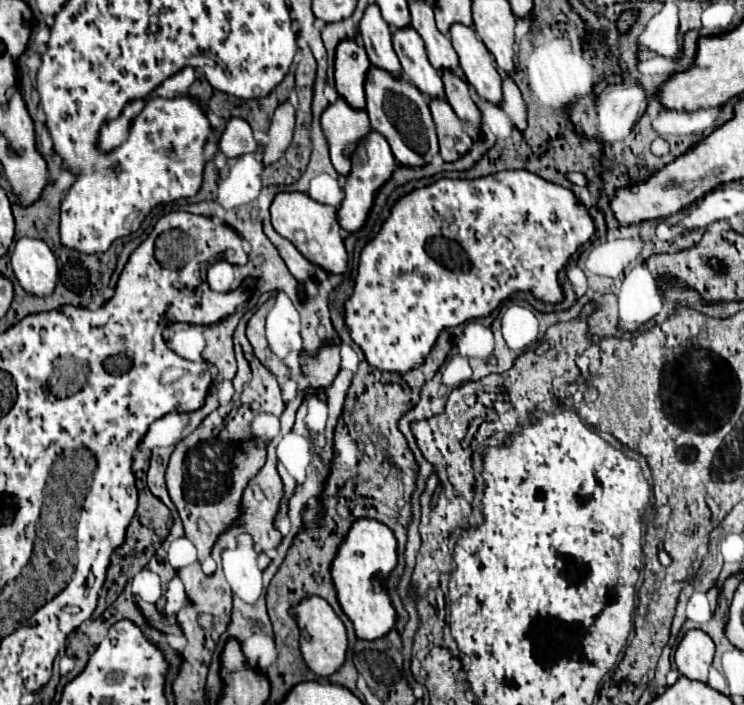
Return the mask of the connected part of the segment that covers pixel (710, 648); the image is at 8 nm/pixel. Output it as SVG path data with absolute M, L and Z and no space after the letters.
M688 630L678 642L674 662L682 676L708 682L708 668L714 658L714 642L702 630Z

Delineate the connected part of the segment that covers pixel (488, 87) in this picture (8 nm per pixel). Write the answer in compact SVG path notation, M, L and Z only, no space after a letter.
M454 22L450 26L450 40L460 58L460 68L466 74L468 84L474 86L476 94L492 104L502 102L502 78L494 66L492 54L478 38L472 26Z

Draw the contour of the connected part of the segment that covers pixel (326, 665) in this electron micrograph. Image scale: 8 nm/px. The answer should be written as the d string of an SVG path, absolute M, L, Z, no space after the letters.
M310 596L310 598L304 598L302 602L298 602L298 606L292 606L290 614L294 614L294 618L298 622L300 650L302 650L302 656L304 656L304 662L308 664L308 668L318 676L330 676L332 672L336 672L346 658L348 640L346 640L346 628L342 624L342 620L336 616L336 612L330 608L330 604L324 598Z

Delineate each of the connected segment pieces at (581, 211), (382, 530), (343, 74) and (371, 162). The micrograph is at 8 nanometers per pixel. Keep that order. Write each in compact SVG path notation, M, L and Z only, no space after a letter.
M504 170L502 174L490 174L486 178L474 178L474 180L452 180L452 178L440 178L430 186L414 188L412 192L398 198L398 202L392 206L388 218L380 226L380 232L362 248L360 260L358 260L358 274L354 282L354 290L344 306L344 324L352 336L352 340L362 348L366 362L378 370L388 372L406 372L410 368L416 368L432 350L438 334L444 328L458 326L466 320L488 316L492 310L498 308L498 304L508 298L512 292L532 292L536 298L546 302L560 302L562 300L562 288L558 286L558 272L566 266L568 258L578 250L580 244L588 242L594 234L594 222L588 216L586 208L574 198L574 194L558 184L550 184L526 170Z
M358 518L352 522L348 534L338 546L338 552L330 566L330 576L334 584L336 598L344 610L344 614L352 620L356 636L364 640L376 640L388 634L388 630L396 622L396 612L390 604L390 598L384 590L374 590L376 574L382 572L386 576L396 566L396 538L392 530L370 518Z
M340 40L334 54L334 80L338 94L352 106L364 108L364 78L370 68L368 54L364 46L356 40Z
M376 130L368 132L362 140L360 140L360 146L358 150L354 152L354 162L352 162L352 170L350 174L346 176L346 182L344 182L344 200L338 208L338 224L346 230L346 232L356 232L364 220L366 220L366 214L372 206L372 198L374 198L374 192L390 178L392 170L396 168L396 162L394 162L394 154L390 154L390 144L386 142L386 138L382 138L382 134L378 134Z

